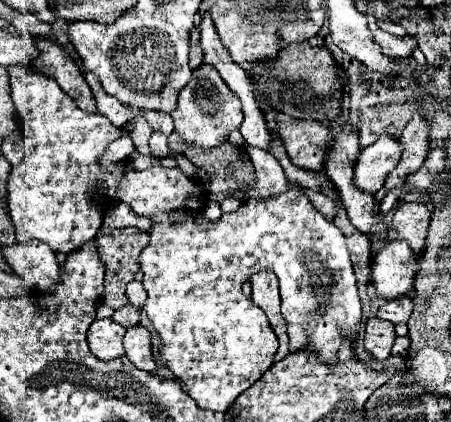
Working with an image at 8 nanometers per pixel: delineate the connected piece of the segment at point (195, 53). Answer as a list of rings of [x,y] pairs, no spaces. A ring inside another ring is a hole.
[[[198,27],[192,29],[190,35],[190,69],[196,69],[202,63],[202,49],[200,49],[200,31]]]

